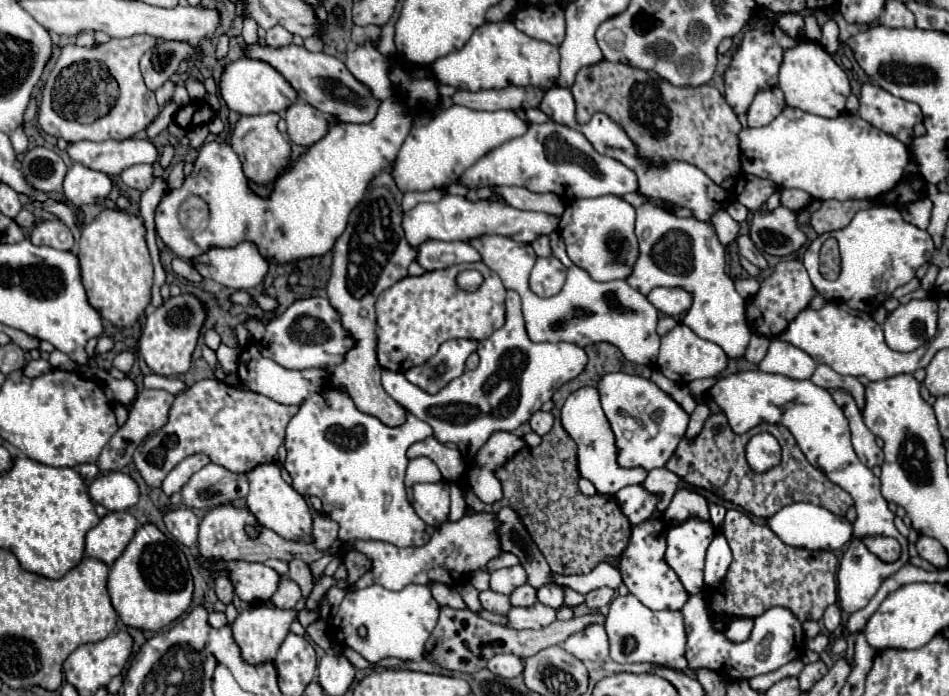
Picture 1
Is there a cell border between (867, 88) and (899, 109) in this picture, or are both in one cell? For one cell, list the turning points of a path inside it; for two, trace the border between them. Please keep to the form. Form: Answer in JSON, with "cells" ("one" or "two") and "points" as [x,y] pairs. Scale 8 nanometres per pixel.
{"cells":"one","points":[[875,102],[888,109],[900,110]]}

